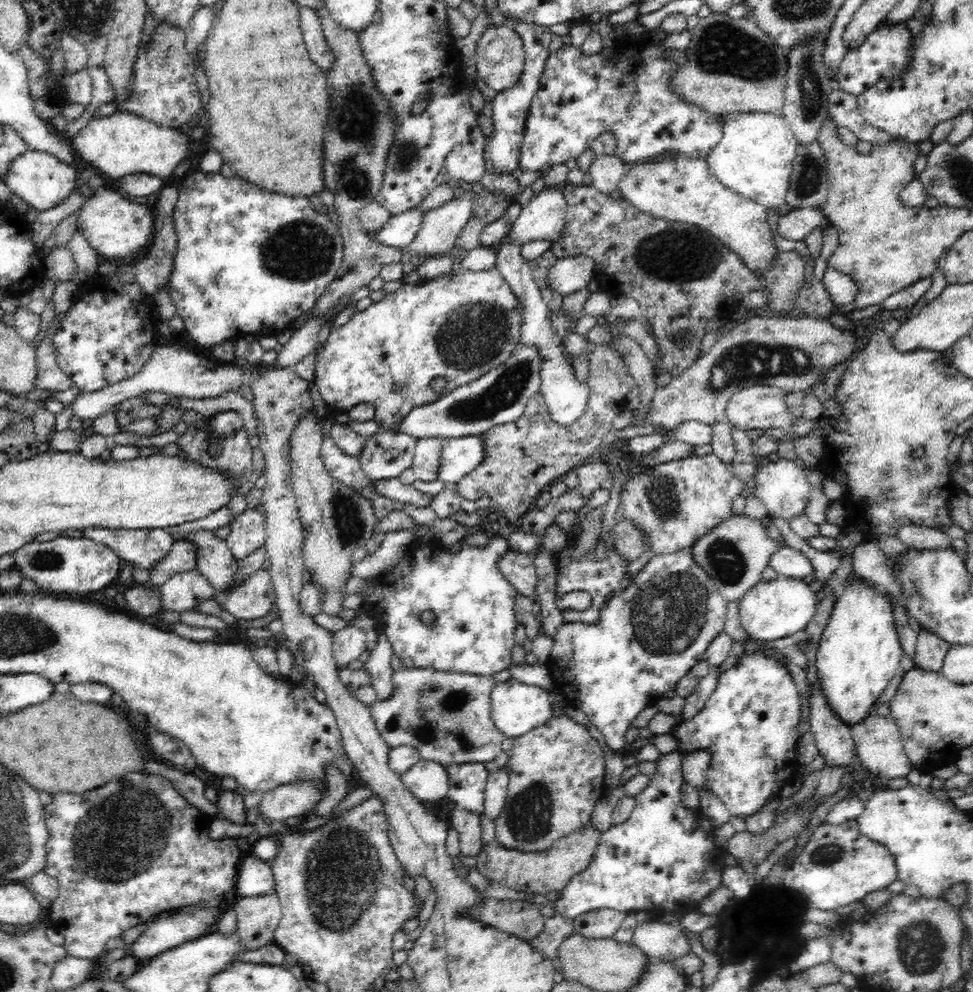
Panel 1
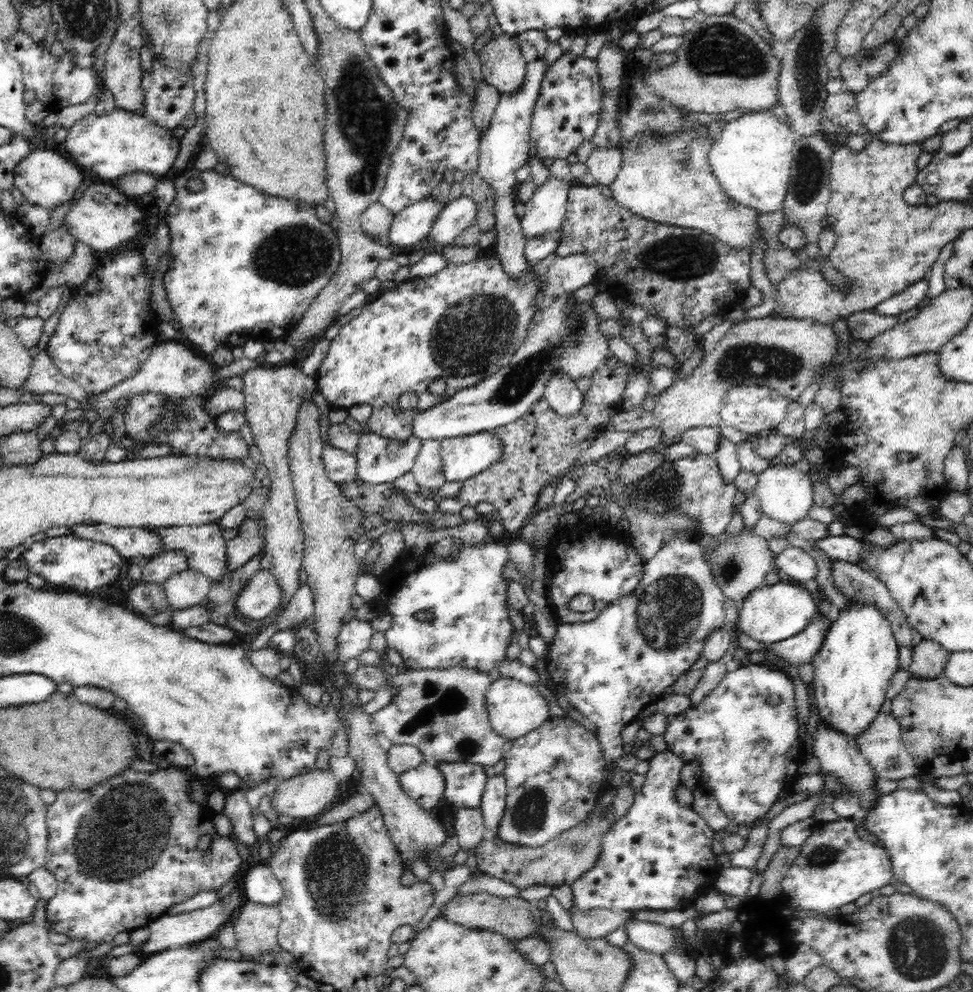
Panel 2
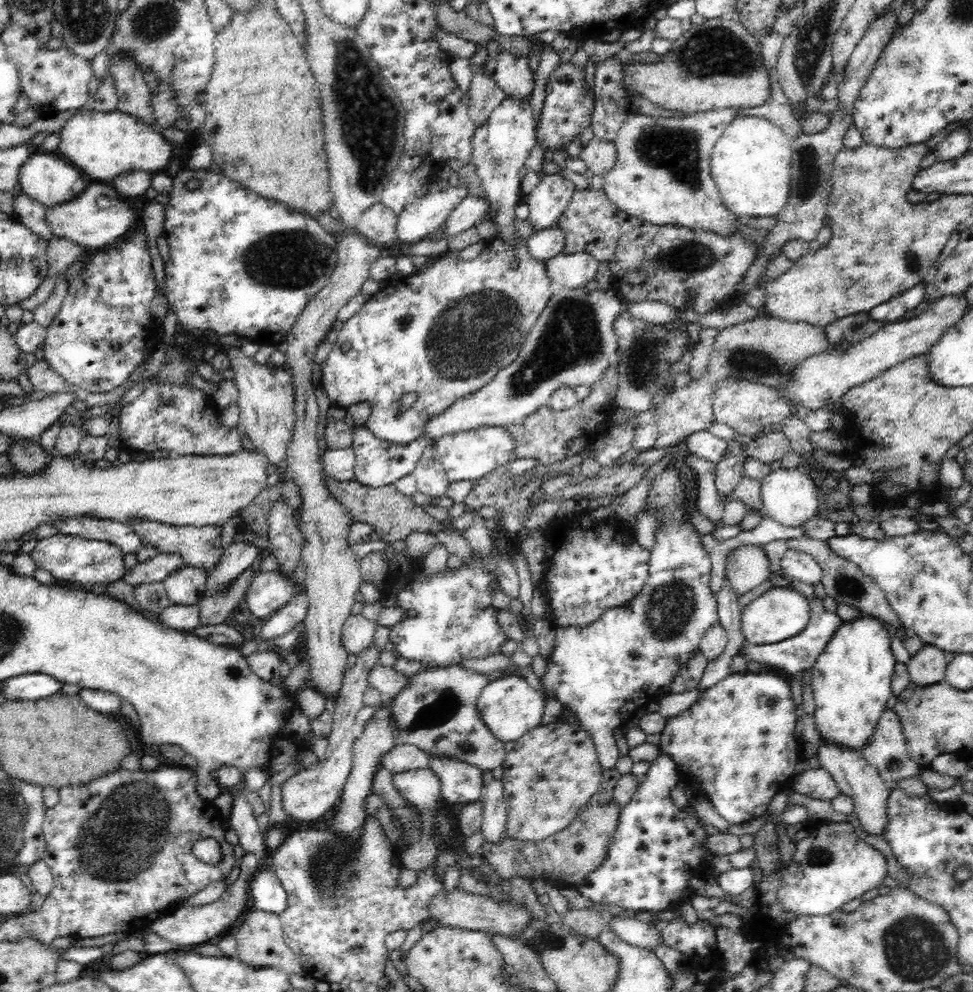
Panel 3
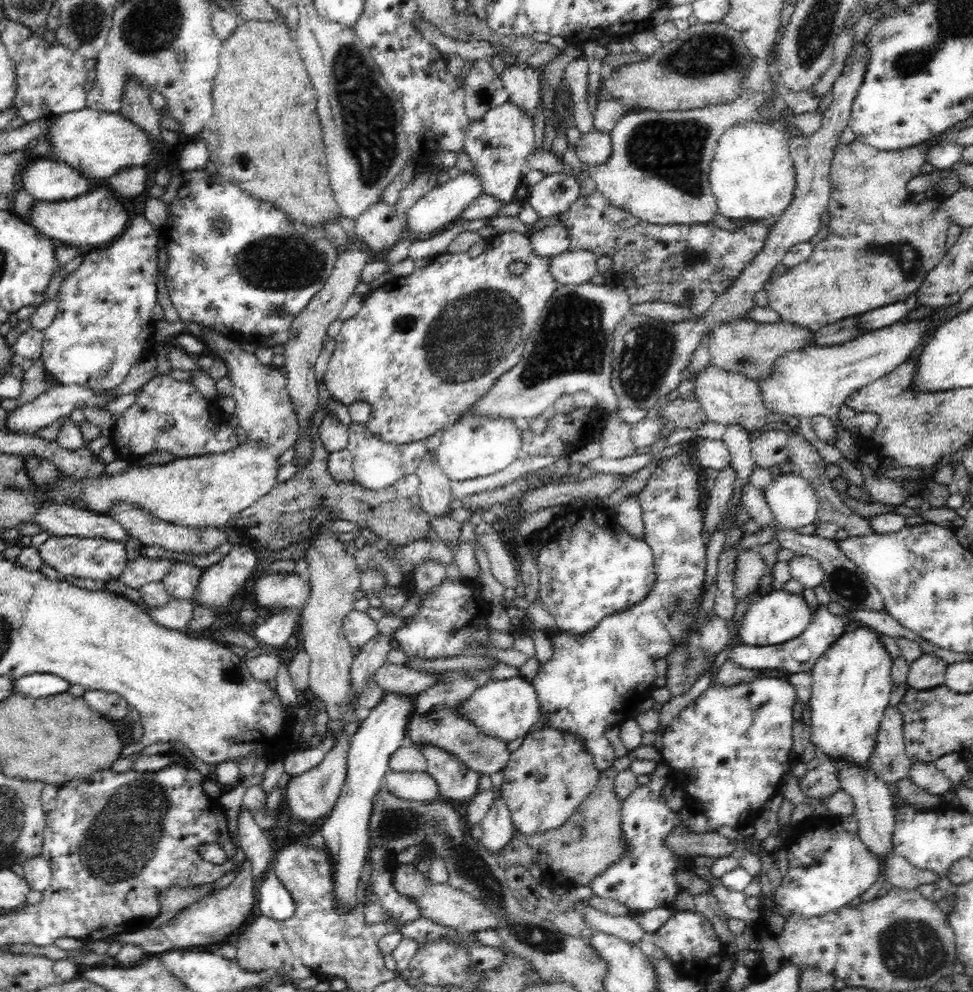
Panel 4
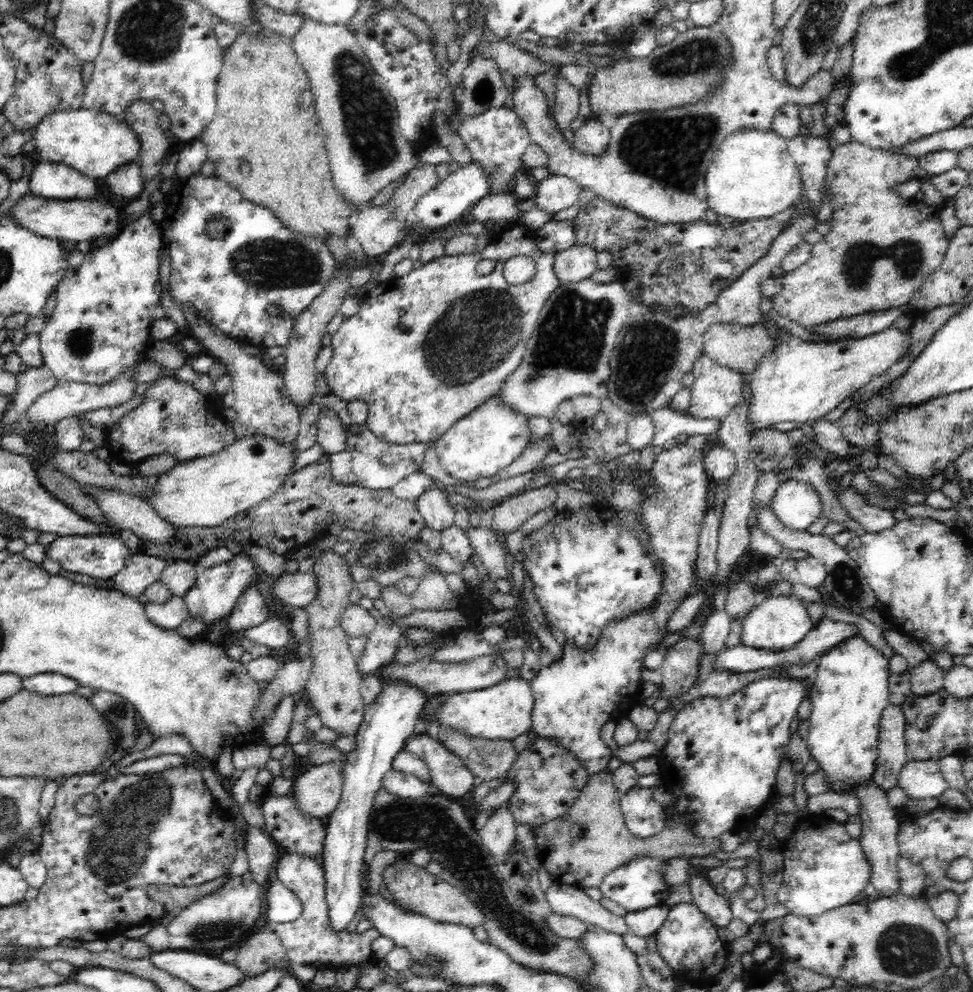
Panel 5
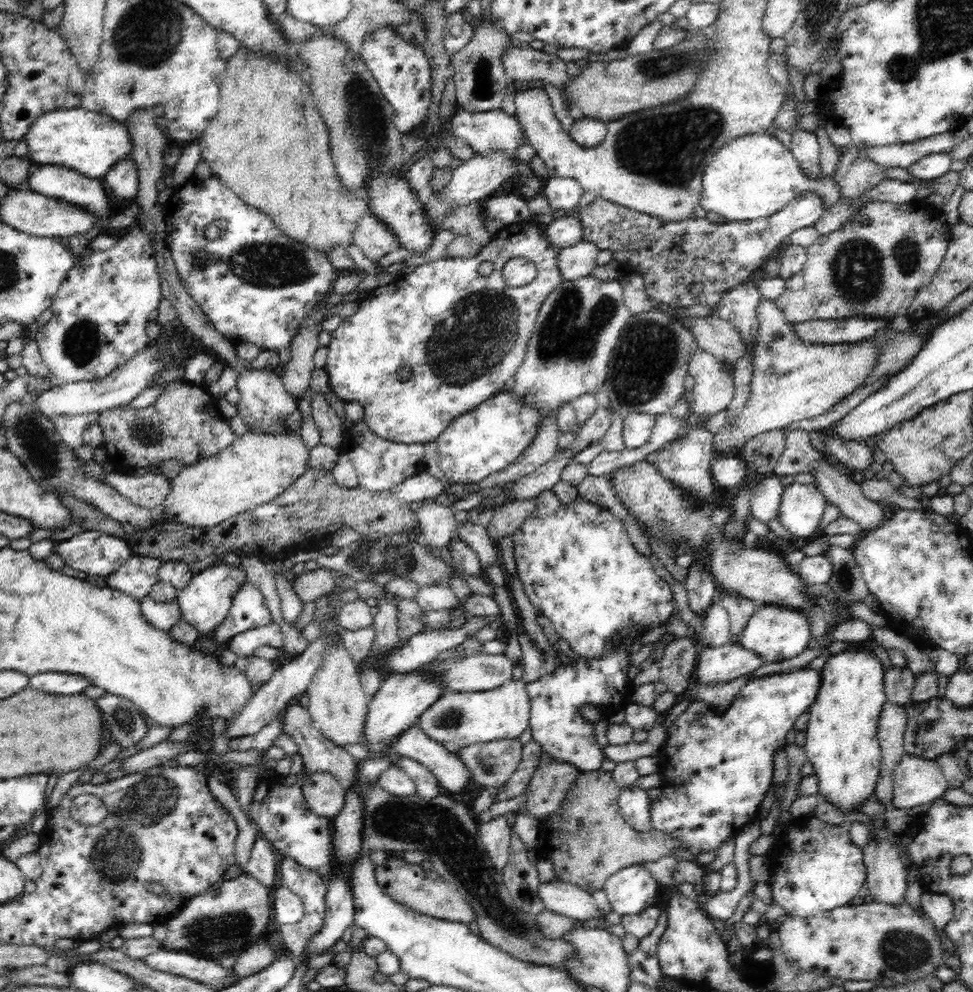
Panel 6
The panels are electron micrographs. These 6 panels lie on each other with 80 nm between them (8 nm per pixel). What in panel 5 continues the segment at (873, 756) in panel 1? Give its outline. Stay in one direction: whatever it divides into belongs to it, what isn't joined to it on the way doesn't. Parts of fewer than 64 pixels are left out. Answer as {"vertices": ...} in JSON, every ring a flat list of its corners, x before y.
{"vertices":[[888,704,879,722,878,752,873,780,886,793,897,786,902,766,908,762,906,716,900,705]]}

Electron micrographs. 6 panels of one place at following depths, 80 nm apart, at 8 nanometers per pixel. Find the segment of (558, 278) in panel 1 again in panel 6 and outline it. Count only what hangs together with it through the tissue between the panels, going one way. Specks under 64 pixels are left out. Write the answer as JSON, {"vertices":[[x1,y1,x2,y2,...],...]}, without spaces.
{"vertices":[[581,241,558,251,558,266,564,280,578,280,592,274,600,249,590,242]]}

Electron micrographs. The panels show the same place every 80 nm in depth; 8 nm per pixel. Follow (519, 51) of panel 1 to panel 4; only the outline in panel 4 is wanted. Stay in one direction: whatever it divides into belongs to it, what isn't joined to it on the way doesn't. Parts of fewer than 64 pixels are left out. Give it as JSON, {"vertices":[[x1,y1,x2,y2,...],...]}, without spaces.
{"vertices":[[519,62,515,65,506,65,503,72,497,75,509,95,509,101,520,107,524,113,528,113,533,118,540,100,539,71,531,67,527,62]]}

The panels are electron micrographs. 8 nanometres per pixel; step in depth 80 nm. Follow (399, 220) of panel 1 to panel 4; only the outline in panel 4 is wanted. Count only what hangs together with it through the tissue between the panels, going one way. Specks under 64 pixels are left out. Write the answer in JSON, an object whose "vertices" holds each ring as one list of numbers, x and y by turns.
{"vertices":[[474,170,472,173,460,173,455,178,450,178,444,185,436,186,434,190,428,192,423,198,420,198,408,212,406,212,406,228,404,235,409,234,415,238,420,234,432,234,438,230,445,230,452,223,458,220,462,210,478,196,482,196,482,182,478,173]]}

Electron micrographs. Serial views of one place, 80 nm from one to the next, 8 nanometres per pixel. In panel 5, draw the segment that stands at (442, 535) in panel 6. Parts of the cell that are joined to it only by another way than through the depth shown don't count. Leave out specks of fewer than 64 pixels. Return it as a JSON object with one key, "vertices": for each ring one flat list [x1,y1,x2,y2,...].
{"vertices":[[434,478,433,485,426,489,416,500,417,509,424,517,424,526,433,528,441,535,448,527,454,523,455,511,448,501,448,492,440,486,444,486,442,481]]}

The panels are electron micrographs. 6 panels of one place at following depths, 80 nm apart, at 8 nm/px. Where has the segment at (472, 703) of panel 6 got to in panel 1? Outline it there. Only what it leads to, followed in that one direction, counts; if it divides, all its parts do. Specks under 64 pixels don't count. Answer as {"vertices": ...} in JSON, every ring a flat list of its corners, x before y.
{"vertices":[[512,678,506,682,497,682,491,692,491,718,496,728,507,737,516,738,550,721,554,717,555,706,550,702,548,693,543,687,528,686]]}

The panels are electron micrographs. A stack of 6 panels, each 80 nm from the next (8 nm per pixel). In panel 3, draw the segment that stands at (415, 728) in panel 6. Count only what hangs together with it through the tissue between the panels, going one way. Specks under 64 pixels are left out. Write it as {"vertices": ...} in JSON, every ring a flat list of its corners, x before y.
{"vertices":[[429,756,430,768,440,780,441,798,450,804,470,804,481,798,485,783,483,771,457,758]]}

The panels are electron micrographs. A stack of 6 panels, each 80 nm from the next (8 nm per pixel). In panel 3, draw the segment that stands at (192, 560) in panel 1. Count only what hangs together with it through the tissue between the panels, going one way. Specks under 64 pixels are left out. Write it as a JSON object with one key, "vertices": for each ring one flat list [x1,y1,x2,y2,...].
{"vertices":[[157,552,155,556,152,556,148,560,138,562,131,571,125,572,123,580,133,587,144,583,162,583,169,574,172,574,174,570,178,570,183,565,183,558,179,554]]}

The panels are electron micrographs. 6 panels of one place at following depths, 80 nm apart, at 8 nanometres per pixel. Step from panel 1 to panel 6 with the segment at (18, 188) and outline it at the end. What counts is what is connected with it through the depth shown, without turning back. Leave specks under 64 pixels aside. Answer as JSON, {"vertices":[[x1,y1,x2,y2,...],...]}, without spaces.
{"vertices":[[40,165,33,166,33,171,25,187,34,193,42,194,46,198,65,201,83,210,88,210,95,216,99,216,101,220,108,221,109,218,114,216,114,214,110,214,110,208,108,208,108,196,106,194,110,193,102,178,88,178,62,165]]}

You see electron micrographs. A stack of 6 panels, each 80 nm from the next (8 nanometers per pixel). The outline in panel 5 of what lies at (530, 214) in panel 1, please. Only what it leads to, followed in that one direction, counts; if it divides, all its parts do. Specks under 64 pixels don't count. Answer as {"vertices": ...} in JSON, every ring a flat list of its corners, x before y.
{"vertices":[[551,174,535,186,536,194,532,198,536,201,536,206,550,215,574,206,582,191,573,178,556,174]]}

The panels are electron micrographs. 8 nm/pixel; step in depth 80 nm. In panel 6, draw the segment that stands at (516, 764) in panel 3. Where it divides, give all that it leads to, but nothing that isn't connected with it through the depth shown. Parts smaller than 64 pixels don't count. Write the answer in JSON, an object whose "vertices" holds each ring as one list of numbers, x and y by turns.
{"vertices":[[543,750,539,760,538,770,523,793,525,803,516,814,528,812,541,823,562,806,566,794,577,782,580,771,568,761,556,761]]}

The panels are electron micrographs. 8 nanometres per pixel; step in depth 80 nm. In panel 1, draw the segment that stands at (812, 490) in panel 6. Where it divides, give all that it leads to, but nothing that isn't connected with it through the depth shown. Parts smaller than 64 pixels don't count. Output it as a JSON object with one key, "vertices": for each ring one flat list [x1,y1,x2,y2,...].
{"vertices":[[778,459,758,467,753,491,768,515,790,520,805,512,810,485,797,463]]}

